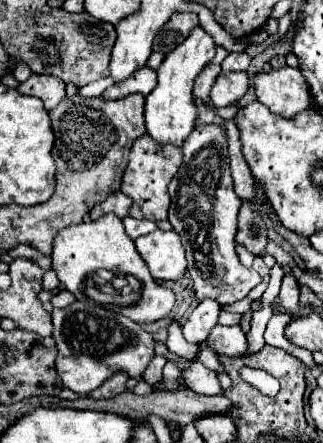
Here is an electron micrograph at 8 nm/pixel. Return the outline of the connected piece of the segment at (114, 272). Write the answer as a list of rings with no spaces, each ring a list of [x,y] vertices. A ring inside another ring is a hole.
[[[102,216],[102,220],[82,222],[58,232],[54,238],[52,268],[60,284],[70,290],[76,300],[88,302],[88,298],[92,298],[138,324],[166,318],[176,306],[174,292],[152,280],[146,262],[142,262],[134,240],[124,232],[124,224],[118,216]]]

